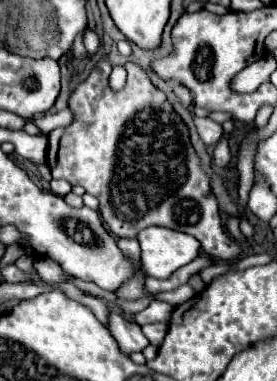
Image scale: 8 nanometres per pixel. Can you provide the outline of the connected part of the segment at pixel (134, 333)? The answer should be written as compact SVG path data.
M109 312L109 324L107 324L111 336L115 338L115 342L119 344L121 352L131 356L133 352L141 352L149 340L143 336L139 324L135 324L133 320L129 322L125 316L117 314L117 312Z

